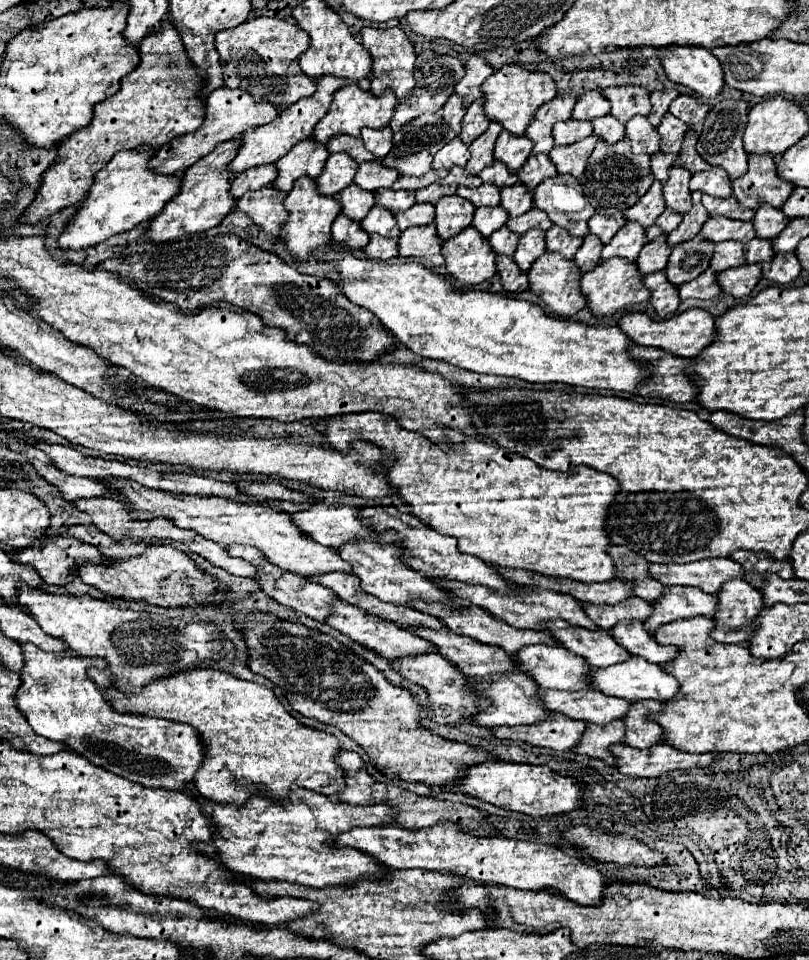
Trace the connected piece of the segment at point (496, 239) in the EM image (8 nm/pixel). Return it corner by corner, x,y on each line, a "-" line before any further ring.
501,227
497,229
491,237
489,237
489,245
491,249
497,253
497,255
507,255
507,257
513,257
515,249
517,249
517,241
519,241
519,235
509,231
507,227

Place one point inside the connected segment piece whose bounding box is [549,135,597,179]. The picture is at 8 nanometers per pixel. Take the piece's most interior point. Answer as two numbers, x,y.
572,159

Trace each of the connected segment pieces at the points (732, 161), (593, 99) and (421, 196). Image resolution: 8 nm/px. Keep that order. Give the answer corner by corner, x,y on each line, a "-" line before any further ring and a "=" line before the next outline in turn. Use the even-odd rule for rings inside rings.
733,99
721,101
721,103
737,103
737,105
735,105
735,109
717,109
717,105
715,105
709,111
709,115
705,117
699,141
697,141
697,151
709,165
723,167
727,171
729,179
733,181
733,179
739,179
741,175
745,175
745,169
747,169
747,153
743,149
743,129
745,129
749,105
745,101
733,101
=
587,91
585,95
581,95
577,99
571,119
593,121
593,119
603,117
607,113
609,113
609,101
605,101
605,97
601,97
601,93
597,93
597,91
=
433,183
425,189
417,189
415,191
415,199
417,203
423,203
423,201
429,201
429,203
437,203
441,197
445,195
453,195
457,189
457,185
439,185
439,183

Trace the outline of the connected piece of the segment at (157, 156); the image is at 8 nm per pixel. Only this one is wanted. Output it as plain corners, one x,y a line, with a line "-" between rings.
219,87
219,89
211,91
207,95
207,99
205,99
205,119
203,119
203,125
197,131
193,131
193,133
185,133
181,137
175,137
173,141
161,145
157,149
157,153
153,153
153,157
149,159
149,169
159,173
159,175
181,177
187,167
191,167
195,161
199,161
201,157
211,153
219,143
237,139
247,129
271,123
277,117
277,113
279,111
273,105
265,103
265,101
263,103
255,103
253,97
247,91

